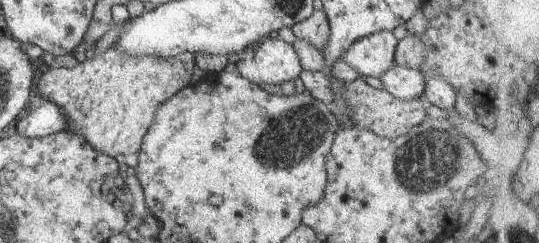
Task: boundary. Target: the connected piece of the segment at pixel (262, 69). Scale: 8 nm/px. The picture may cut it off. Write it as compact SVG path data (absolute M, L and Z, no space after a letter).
M277 35L248 48L236 65L240 75L256 85L298 81L303 70L293 46Z

